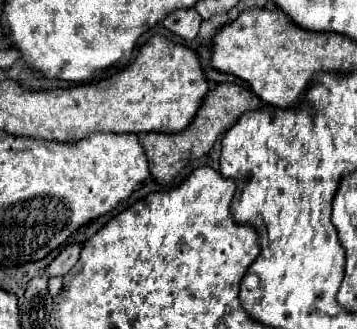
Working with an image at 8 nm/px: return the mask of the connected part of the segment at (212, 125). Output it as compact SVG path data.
M220 83L208 91L196 117L184 131L180 133L138 133L138 139L148 159L148 169L150 169L152 179L158 181L160 185L170 183L178 175L178 171L188 165L190 159L198 159L206 155L212 149L218 135L230 129L242 113L256 109L256 107L262 107L262 101L250 89L244 89L234 83Z

